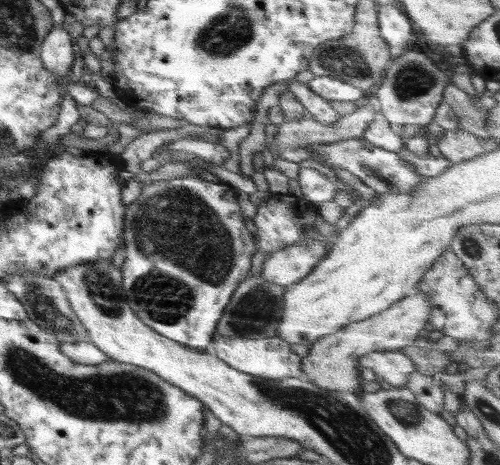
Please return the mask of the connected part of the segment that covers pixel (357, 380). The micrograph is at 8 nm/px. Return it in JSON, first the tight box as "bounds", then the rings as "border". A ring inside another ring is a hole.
{"bounds":[302,292,432,393],"border":[[[411,292],[379,314],[369,316],[360,322],[346,324],[338,332],[318,338],[316,342],[309,345],[308,355],[302,357],[302,372],[305,375],[303,378],[324,390],[354,393],[364,383],[360,377],[361,366],[357,364],[357,358],[366,356],[370,352],[402,349],[404,346],[412,345],[420,336],[418,334],[420,330],[429,322],[430,311],[432,306],[428,296],[424,292]]]}

